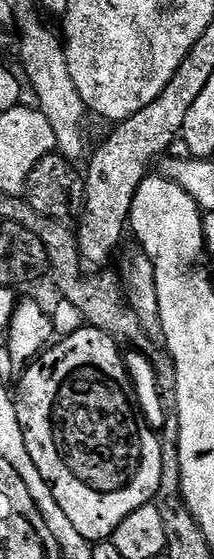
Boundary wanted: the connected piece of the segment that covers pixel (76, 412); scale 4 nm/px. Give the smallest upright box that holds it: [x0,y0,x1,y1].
[16,326,162,542]

